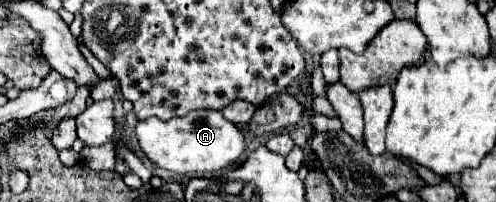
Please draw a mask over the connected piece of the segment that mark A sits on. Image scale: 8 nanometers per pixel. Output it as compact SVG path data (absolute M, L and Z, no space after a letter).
M193 109L183 117L173 117L171 121L163 121L159 117L149 117L147 121L139 121L137 123L137 139L139 145L143 149L143 153L159 167L179 173L179 175L213 175L219 173L227 167L231 167L233 163L239 161L239 157L245 153L245 133L231 121L227 121L223 117L221 111L215 109Z

